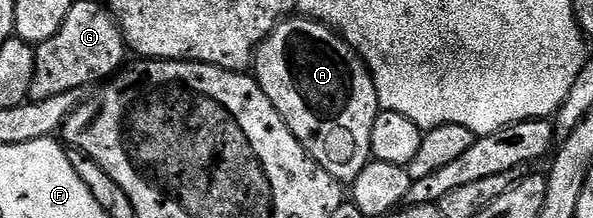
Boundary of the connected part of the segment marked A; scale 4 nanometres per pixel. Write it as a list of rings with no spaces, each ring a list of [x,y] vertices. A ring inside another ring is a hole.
[[[289,16],[276,26],[276,30],[257,49],[254,76],[270,103],[274,103],[278,115],[282,115],[286,127],[290,127],[290,131],[298,139],[298,143],[302,143],[308,154],[322,168],[330,171],[336,181],[351,183],[358,171],[368,165],[372,157],[370,131],[374,131],[374,119],[382,111],[380,100],[364,60],[336,30],[312,20],[311,17]]]

